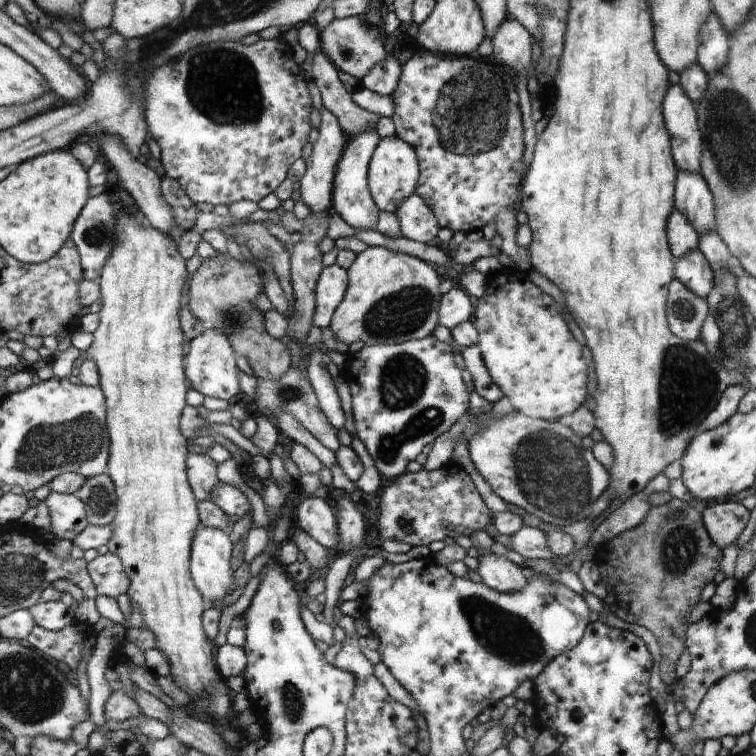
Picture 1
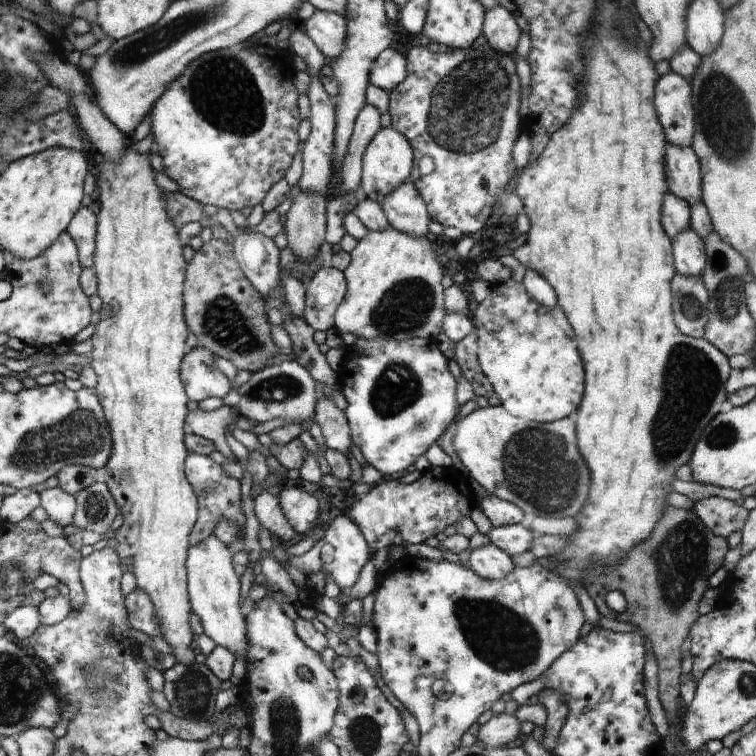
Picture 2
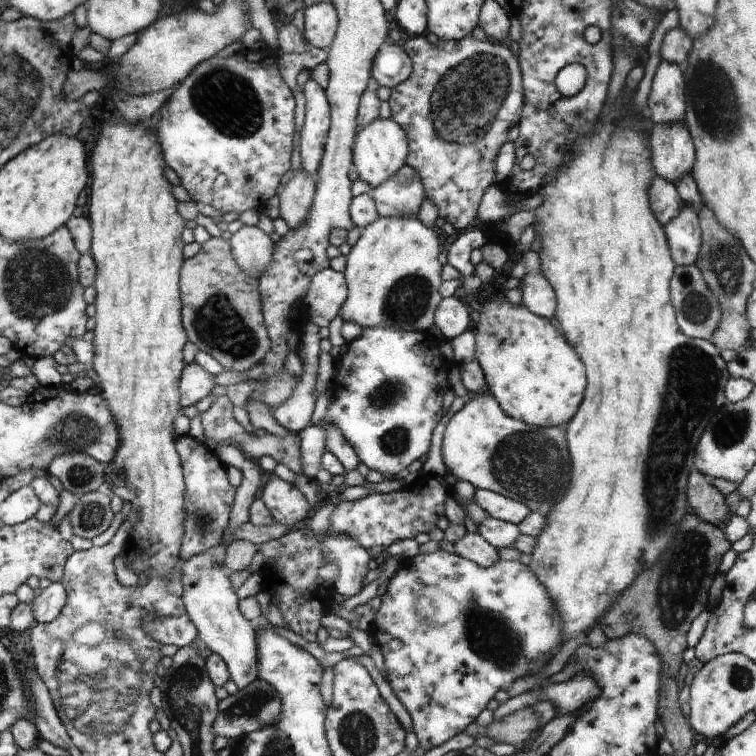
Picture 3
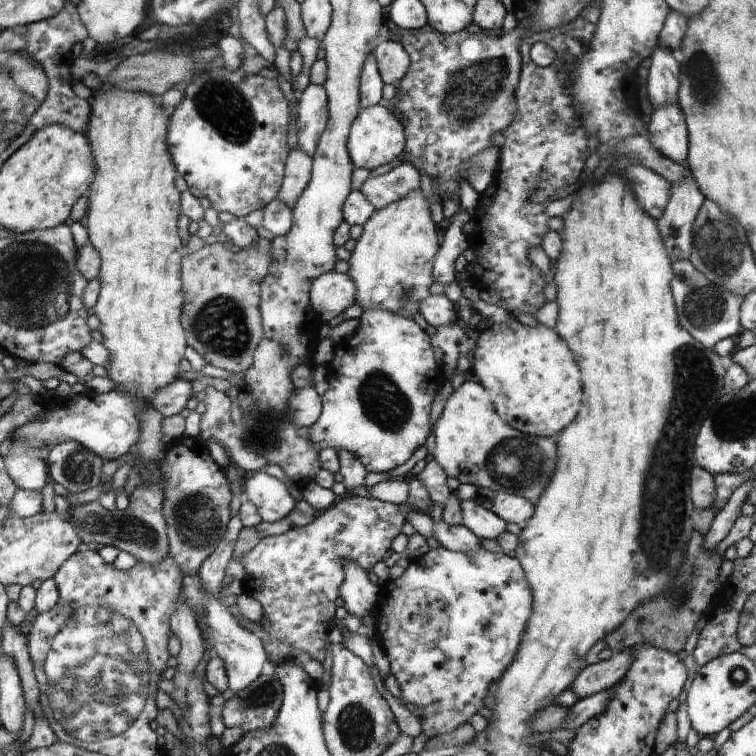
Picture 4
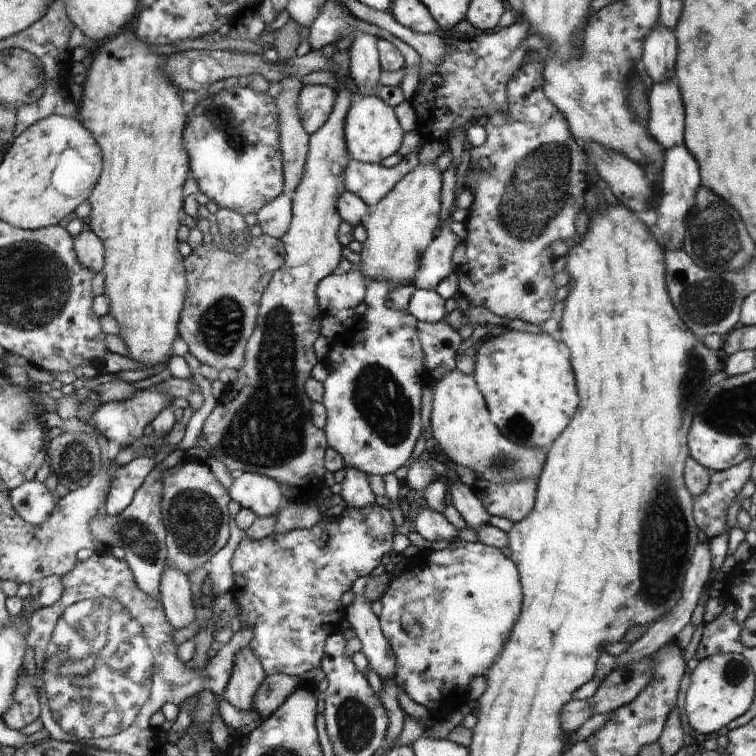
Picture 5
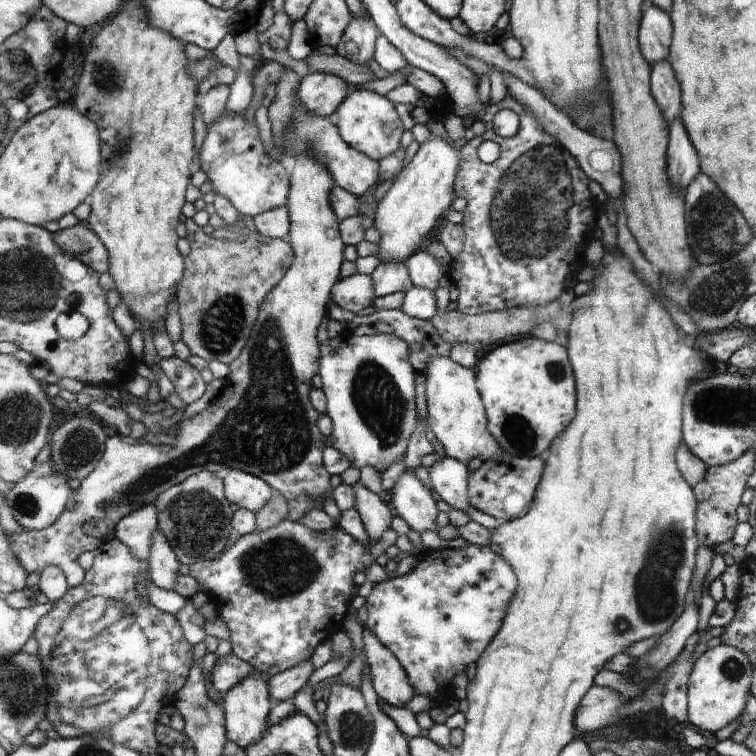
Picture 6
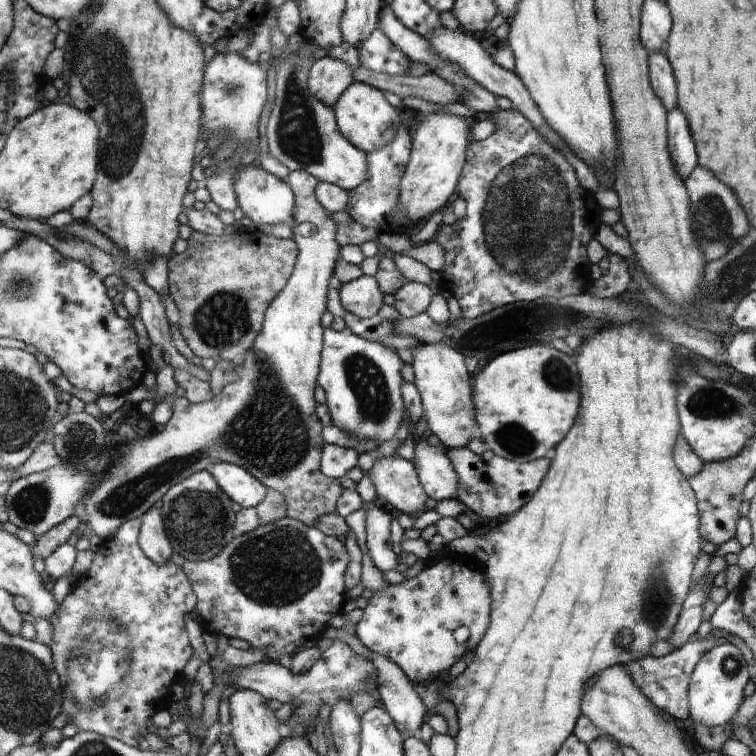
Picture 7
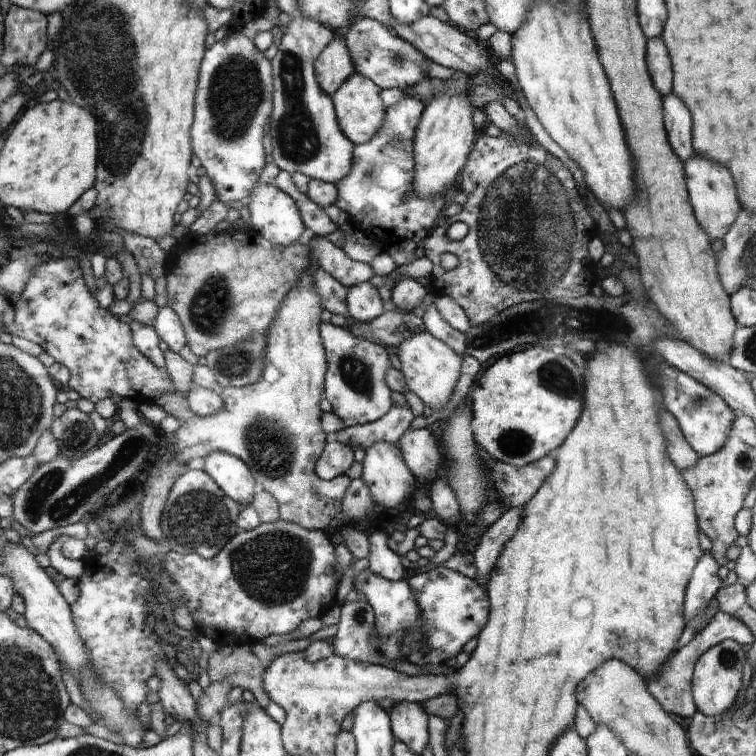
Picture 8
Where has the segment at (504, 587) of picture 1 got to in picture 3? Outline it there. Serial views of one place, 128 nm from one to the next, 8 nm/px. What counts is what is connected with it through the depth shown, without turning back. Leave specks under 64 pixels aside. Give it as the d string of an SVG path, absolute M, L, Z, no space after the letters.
M467 532L458 542L452 543L456 554L478 563L481 567L490 568L500 559L499 550L482 538L480 534Z

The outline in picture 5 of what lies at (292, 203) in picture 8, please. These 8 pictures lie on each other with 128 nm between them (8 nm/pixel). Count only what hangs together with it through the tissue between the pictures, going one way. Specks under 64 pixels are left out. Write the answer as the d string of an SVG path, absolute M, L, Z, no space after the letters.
M231 86L225 89L221 89L212 96L204 95L204 92L197 94L198 100L194 105L189 108L191 110L190 130L186 130L186 150L188 150L188 156L190 156L191 166L194 165L194 180L196 180L199 190L204 192L208 196L209 200L212 200L214 204L217 204L220 209L230 209L239 212L243 217L257 214L257 212L268 205L269 202L276 200L284 191L285 177L284 177L284 155L281 153L281 133L280 133L280 119L278 118L277 102L274 97L268 95L266 92L255 92L248 86Z

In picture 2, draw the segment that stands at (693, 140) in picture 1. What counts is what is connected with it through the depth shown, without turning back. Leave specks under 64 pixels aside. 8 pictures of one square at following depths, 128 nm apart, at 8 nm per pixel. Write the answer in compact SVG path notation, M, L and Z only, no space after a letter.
M665 68L662 82L658 82L658 118L662 118L662 126L666 126L666 138L679 147L690 147L696 133L696 112L694 112L692 84L682 75Z

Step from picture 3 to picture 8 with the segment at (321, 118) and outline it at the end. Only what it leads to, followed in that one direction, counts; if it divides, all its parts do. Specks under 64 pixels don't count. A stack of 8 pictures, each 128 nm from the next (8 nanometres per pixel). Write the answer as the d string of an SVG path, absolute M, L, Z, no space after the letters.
M344 37L334 39L317 58L316 75L321 89L331 96L356 72Z

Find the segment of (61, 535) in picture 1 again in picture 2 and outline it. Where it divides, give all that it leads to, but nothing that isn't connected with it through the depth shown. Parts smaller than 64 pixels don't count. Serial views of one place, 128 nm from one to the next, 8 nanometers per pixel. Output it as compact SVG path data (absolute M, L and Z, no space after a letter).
M60 487L39 488L38 493L41 498L42 508L46 510L48 518L52 519L58 526L68 526L72 524L73 516L76 512L75 497L63 491Z

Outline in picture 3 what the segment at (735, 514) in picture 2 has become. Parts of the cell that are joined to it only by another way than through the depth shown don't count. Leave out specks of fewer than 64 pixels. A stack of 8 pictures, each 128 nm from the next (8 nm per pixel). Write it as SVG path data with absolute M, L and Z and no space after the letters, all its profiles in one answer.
M694 469L689 476L688 498L694 513L702 522L722 528L731 519L734 509L709 482L708 476Z

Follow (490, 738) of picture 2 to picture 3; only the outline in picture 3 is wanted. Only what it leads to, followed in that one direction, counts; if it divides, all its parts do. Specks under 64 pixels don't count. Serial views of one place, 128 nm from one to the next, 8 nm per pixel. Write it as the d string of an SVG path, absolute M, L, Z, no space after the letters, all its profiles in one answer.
M528 705L507 716L494 719L487 727L483 728L485 735L496 743L520 744L524 742L536 728L542 729L541 720L537 712Z

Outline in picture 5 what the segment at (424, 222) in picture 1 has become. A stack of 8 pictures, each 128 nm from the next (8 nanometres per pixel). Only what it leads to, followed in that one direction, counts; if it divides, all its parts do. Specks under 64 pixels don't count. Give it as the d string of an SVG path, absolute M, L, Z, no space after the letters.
M423 142L421 143L421 145L419 146L419 149L417 149L416 152L411 152L407 157L405 157L404 159L401 159L400 162L399 162L398 164L396 164L395 167L390 167L390 168L382 167L382 166L380 166L379 163L361 163L361 162L358 162L356 159L353 159L351 156L349 156L349 166L348 166L348 169L345 170L345 185L348 187L348 190L349 190L351 193L354 193L354 194L356 194L356 196L359 196L368 206L369 206L369 205L372 205L372 204L373 204L373 205L376 205L377 202L380 202L380 201L384 200L384 198L386 198L386 196L388 196L388 194L390 194L390 192L392 192L392 190L394 190L394 188L396 188L396 184L398 184L398 182L400 182L400 181L402 180L402 178L404 178L409 172L412 172L412 170L414 170L414 169L416 168L416 166L419 165L419 155L418 155L418 154L419 154L419 150L420 150L422 144L423 144Z

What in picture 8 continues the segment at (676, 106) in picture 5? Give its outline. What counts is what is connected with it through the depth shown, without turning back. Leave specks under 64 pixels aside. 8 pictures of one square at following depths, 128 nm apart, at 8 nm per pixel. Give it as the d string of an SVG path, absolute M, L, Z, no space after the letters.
M662 38L648 39L648 67L662 99L673 92L673 64Z

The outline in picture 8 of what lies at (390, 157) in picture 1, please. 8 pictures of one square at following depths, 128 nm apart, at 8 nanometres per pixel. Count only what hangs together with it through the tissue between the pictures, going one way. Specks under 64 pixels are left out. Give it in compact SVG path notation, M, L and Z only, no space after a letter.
M354 72L349 80L334 93L331 98L336 107L337 117L340 119L340 127L353 141L354 145L364 144L373 140L374 136L384 125L384 104L380 100L380 88L364 75Z

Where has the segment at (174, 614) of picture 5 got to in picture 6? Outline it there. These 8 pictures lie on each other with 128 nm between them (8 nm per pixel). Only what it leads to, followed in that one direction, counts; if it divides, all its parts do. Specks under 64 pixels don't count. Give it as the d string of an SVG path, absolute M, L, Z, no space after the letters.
M156 528L156 532L152 534L150 540L152 540L152 546L148 550L150 552L147 561L150 570L148 580L164 590L174 591L181 563L159 528Z

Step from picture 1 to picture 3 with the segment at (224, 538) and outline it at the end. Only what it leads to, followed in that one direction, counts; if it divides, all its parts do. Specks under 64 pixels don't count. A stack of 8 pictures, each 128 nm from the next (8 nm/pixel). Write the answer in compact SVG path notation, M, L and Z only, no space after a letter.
M208 550L183 561L179 577L184 588L186 613L197 628L197 639L225 660L229 678L238 689L243 689L258 679L258 642L254 646L254 638L258 640L258 637L238 610L236 592L224 569L228 568L218 563Z

